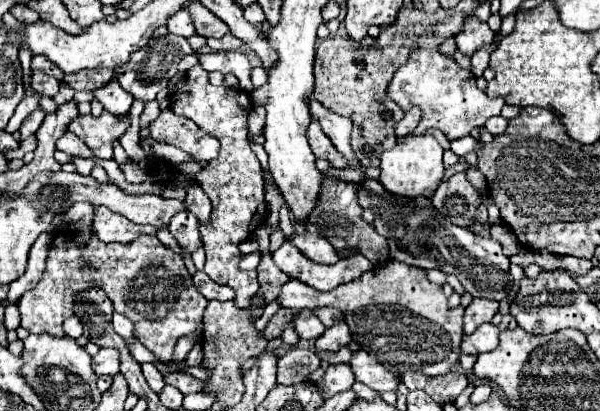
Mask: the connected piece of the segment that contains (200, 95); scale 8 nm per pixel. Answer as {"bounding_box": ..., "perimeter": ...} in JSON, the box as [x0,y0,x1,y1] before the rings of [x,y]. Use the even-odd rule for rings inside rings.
{"bounding_box":[171,63,267,308],"perimeter":[[[197,63],[193,69],[187,71],[187,83],[181,93],[175,93],[171,97],[171,109],[177,115],[187,115],[193,119],[203,131],[207,131],[211,137],[219,139],[221,153],[217,159],[209,161],[207,167],[197,177],[197,183],[203,187],[203,191],[209,195],[213,203],[213,213],[207,225],[201,225],[201,237],[207,251],[207,267],[205,273],[235,291],[234,303],[237,307],[245,308],[249,305],[249,299],[259,291],[257,273],[255,271],[241,271],[237,267],[241,259],[239,243],[253,235],[255,227],[263,225],[267,217],[267,205],[263,197],[263,171],[259,165],[259,159],[249,147],[247,139],[247,115],[251,111],[251,99],[249,93],[243,93],[241,89],[227,89],[227,87],[213,87],[209,83],[207,71]]]}

